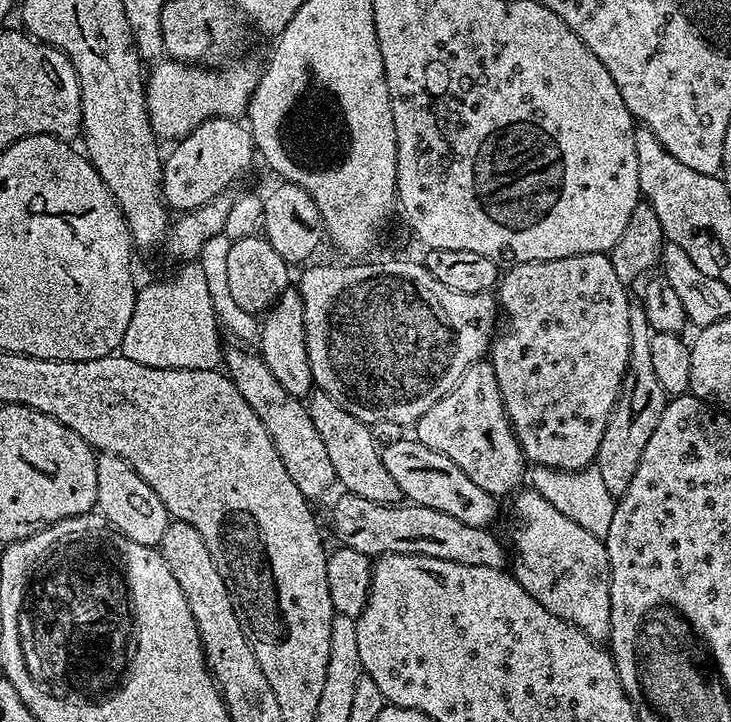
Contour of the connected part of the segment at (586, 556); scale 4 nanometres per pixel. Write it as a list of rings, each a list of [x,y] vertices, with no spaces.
[[[520,490],[515,493],[516,516],[521,520],[521,524],[512,532],[511,551],[516,551],[510,560],[511,575],[516,577],[517,582],[550,614],[578,626],[582,634],[586,634],[592,640],[604,642],[608,640],[610,634],[610,558],[608,557],[608,547],[601,537],[590,534],[590,530],[582,530],[578,522],[570,522],[566,514],[559,510],[554,510],[542,494],[531,490]]]

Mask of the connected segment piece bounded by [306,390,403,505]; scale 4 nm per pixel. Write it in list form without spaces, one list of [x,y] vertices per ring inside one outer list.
[[[319,390],[313,391],[306,404],[311,422],[325,443],[326,454],[333,463],[336,481],[347,493],[358,495],[372,502],[397,505],[402,499],[401,490],[386,471],[381,460],[380,448],[374,440],[371,427],[354,418],[342,409],[329,395]]]

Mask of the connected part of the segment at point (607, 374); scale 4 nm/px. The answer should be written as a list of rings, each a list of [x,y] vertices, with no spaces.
[[[603,252],[574,254],[570,258],[513,264],[501,275],[498,281],[498,304],[503,315],[504,312],[508,315],[508,329],[505,332],[503,329],[493,339],[490,362],[494,366],[494,374],[498,378],[498,390],[502,394],[504,409],[512,424],[516,441],[520,443],[520,448],[524,451],[525,461],[541,468],[557,468],[563,472],[579,472],[581,468],[587,468],[595,461],[598,454],[598,442],[602,442],[602,434],[606,430],[608,415],[614,410],[616,400],[620,397],[620,387],[630,362],[630,346],[632,345],[630,314],[633,305],[628,304],[628,292],[624,288],[627,288],[625,281],[620,280],[617,272],[614,271],[611,255]]]

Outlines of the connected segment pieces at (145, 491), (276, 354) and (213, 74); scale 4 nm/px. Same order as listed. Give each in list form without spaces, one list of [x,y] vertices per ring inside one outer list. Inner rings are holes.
[[[101,453],[96,459],[97,511],[115,526],[120,533],[138,542],[139,545],[157,547],[170,523],[168,511],[162,506],[162,500],[150,486],[138,477],[137,472],[124,460],[108,453]]]
[[[289,286],[270,308],[263,313],[258,324],[258,355],[266,362],[270,374],[291,396],[307,397],[313,391],[310,358],[306,354],[306,330],[302,298],[295,287]]]
[[[161,58],[153,63],[144,86],[152,133],[161,141],[179,142],[202,126],[202,122],[213,120],[215,116],[231,120],[243,117],[260,80],[260,72],[240,63],[232,62],[217,68],[183,64],[181,60],[171,58]]]

